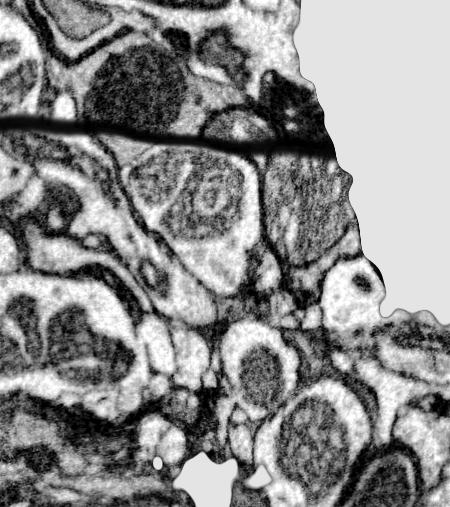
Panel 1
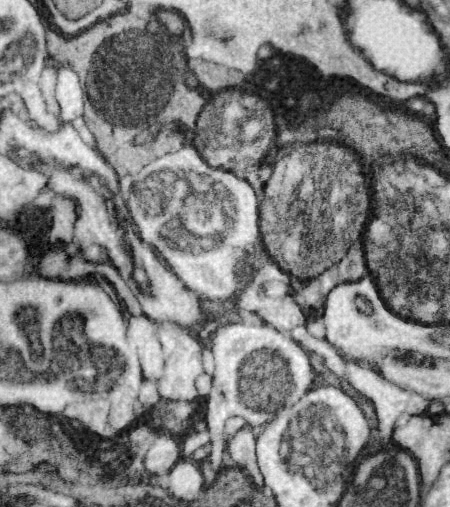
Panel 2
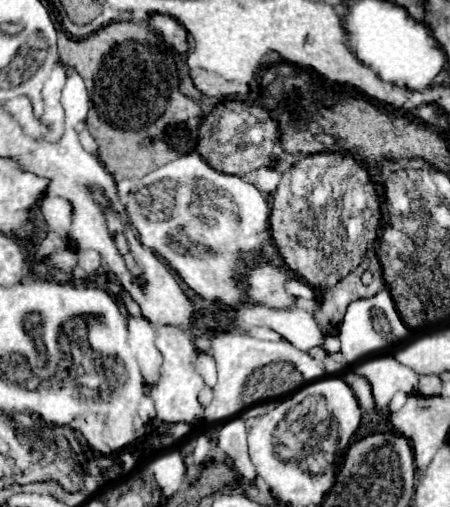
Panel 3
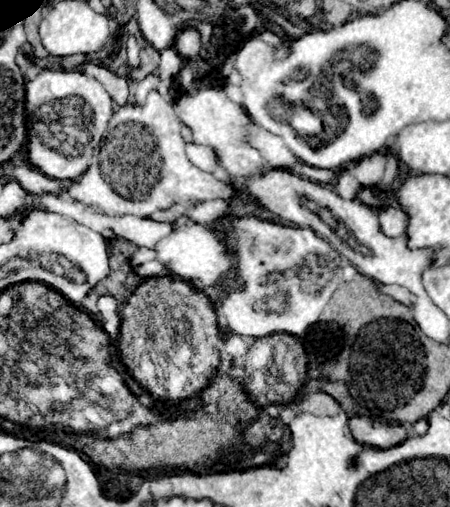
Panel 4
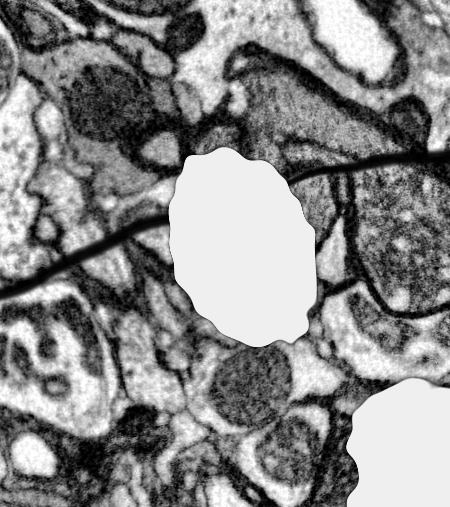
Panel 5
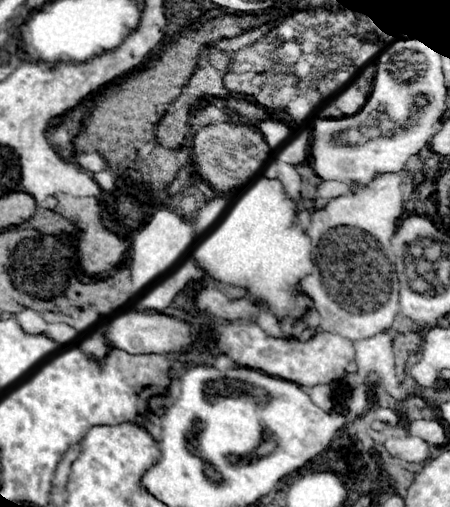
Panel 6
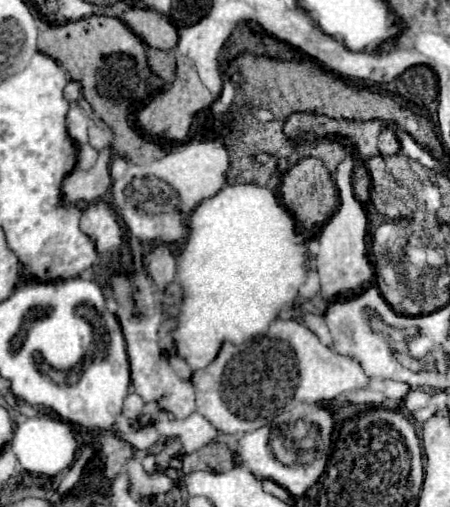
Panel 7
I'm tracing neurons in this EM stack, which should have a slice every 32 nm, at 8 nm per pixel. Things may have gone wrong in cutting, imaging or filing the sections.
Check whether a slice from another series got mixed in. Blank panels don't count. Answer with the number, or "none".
none

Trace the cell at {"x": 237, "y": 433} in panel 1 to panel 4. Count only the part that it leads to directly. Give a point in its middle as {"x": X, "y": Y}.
{"x": 116, "y": 87}

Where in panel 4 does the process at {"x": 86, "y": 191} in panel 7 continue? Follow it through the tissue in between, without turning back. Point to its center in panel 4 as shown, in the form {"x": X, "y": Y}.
{"x": 391, "y": 223}

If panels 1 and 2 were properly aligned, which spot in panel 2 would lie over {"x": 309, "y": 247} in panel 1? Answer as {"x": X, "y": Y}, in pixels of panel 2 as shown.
{"x": 310, "y": 267}

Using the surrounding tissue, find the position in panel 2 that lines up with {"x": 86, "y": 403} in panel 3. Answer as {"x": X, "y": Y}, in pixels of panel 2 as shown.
{"x": 83, "y": 394}

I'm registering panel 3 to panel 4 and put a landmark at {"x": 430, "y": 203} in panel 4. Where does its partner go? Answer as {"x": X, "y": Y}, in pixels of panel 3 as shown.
{"x": 16, "y": 210}

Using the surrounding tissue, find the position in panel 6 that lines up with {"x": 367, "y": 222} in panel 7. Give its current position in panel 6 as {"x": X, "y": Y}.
{"x": 285, "y": 119}

